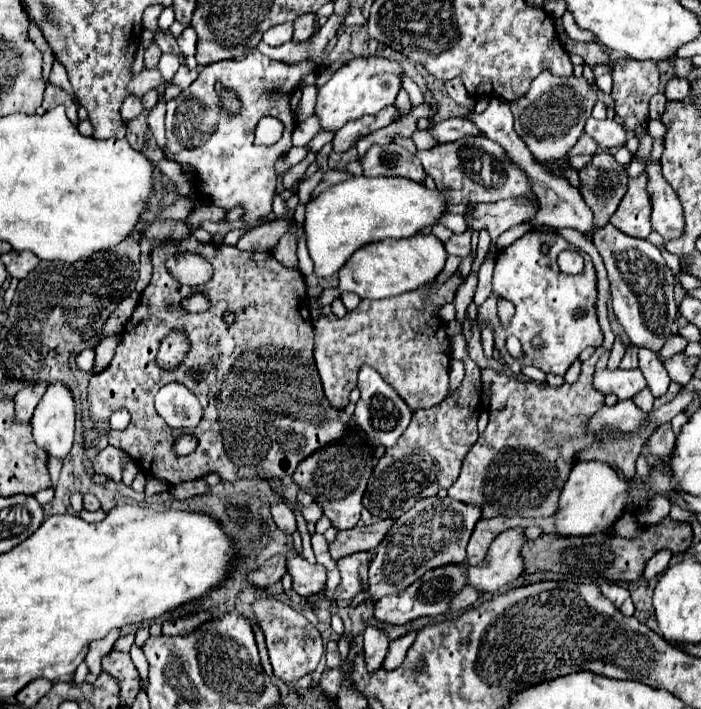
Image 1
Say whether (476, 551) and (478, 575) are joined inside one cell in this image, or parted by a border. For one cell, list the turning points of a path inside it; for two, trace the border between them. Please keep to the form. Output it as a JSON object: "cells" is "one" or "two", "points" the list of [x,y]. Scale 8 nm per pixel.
{"cells":"two","points":[[466,565],[476,566],[482,564],[486,560],[487,552],[490,550],[493,540],[501,532],[513,528],[523,528],[525,530]]}

